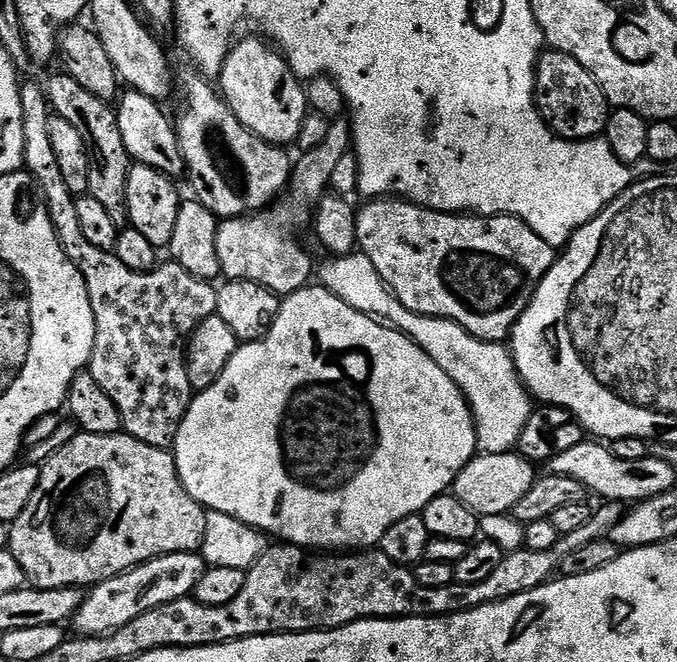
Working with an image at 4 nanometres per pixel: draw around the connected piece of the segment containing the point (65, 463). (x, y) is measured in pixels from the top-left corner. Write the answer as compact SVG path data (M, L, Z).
M81 432L74 438L74 442L66 442L66 446L62 446L62 450L58 450L44 461L40 468L38 490L34 490L34 498L30 498L30 506L26 506L26 510L22 510L20 517L10 525L12 533L8 539L8 548L14 554L14 558L18 558L22 570L26 570L28 584L31 587L45 588L46 590L58 590L59 588L84 590L123 572L129 572L132 568L137 568L139 564L145 564L147 560L153 560L159 556L175 552L199 552L202 538L206 538L207 517L208 512L205 508L194 498L190 498L190 494L182 486L180 475L176 472L175 455L169 449L155 448L127 434L99 436L98 434Z

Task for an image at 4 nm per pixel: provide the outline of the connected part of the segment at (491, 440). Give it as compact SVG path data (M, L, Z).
M359 250L349 256L328 258L321 268L319 265L318 284L330 294L342 298L346 306L371 316L373 320L387 322L409 336L419 348L430 354L430 358L434 358L434 362L438 362L438 366L442 366L442 370L446 370L446 374L450 374L472 407L476 446L481 453L502 454L513 451L519 445L522 426L526 426L530 418L534 400L516 373L511 351L503 343L480 340L452 320L419 316L414 314L414 310L406 310L406 306L402 306L402 302L398 302L398 298L388 289L386 282L382 282L378 270L374 270L374 262L370 262L370 258Z

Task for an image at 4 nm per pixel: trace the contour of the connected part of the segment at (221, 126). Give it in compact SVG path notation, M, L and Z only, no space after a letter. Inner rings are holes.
M191 71L185 74L181 84L179 81L179 91L180 88L184 91L184 109L181 110L180 117L175 117L174 120L176 137L184 155L186 180L192 183L191 195L217 218L250 216L265 211L269 206L277 203L287 189L292 178L293 157L288 157L283 147L266 142L258 138L258 134L246 130L246 126L238 122L230 106L214 87L213 81L199 71Z

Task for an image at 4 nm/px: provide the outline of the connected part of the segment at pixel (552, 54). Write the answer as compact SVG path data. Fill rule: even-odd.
M548 50L536 62L536 109L562 140L590 140L607 129L610 105L598 82L570 54Z

